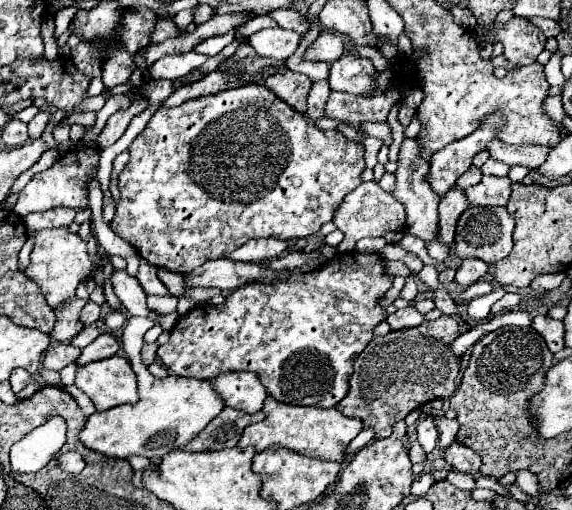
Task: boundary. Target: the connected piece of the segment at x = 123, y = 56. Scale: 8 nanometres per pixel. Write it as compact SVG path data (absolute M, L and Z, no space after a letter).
M113 48L113 52L109 52L109 60L105 60L101 80L107 88L115 88L119 84L125 84L133 70L133 54L125 52L123 48Z

